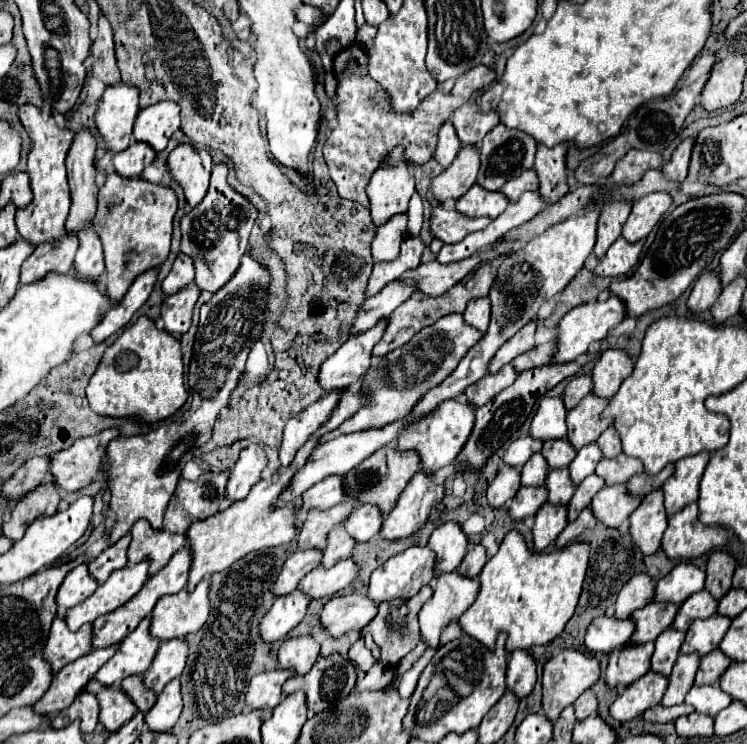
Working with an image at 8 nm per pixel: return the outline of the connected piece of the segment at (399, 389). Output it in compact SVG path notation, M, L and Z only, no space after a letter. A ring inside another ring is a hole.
M449 313L449 317L441 317L435 325L429 325L417 333L409 343L403 347L387 353L381 363L375 367L375 361L367 375L363 377L363 389L371 391L371 401L365 409L359 409L347 421L343 421L337 429L323 435L320 443L335 439L343 433L353 433L369 429L369 427L383 427L387 423L399 421L409 415L413 405L423 397L425 391L437 387L461 361L461 357L481 339L477 329L465 325L461 313Z

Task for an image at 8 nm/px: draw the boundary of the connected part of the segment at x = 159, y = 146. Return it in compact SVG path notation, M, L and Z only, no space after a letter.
M159 101L141 109L133 127L133 137L137 141L149 143L155 151L163 151L167 147L169 137L181 125L179 111L181 109L175 101Z

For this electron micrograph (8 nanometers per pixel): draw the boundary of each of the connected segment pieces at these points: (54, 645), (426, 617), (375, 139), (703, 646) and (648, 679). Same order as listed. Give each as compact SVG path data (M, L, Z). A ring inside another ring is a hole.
M57 615L53 619L53 627L51 627L43 657L47 661L51 661L53 673L57 673L67 663L89 653L91 647L93 647L93 627L91 627L91 623L83 625L79 631L73 633L65 625L65 617Z
M443 573L437 577L433 597L419 611L421 639L427 643L427 647L439 649L441 629L445 629L449 621L457 621L461 613L473 605L477 591L479 583L459 573Z
M353 43L339 51L333 59L335 75L337 75L337 95L339 95L339 109L337 129L331 131L331 135L325 141L323 155L329 165L329 173L333 183L337 185L337 191L343 199L359 201L363 207L367 205L365 197L365 185L369 185L369 179L373 171L379 167L383 157L397 145L405 147L405 159L413 161L417 165L427 163L433 157L433 149L437 147L437 129L445 121L453 117L453 111L461 107L465 101L473 97L473 93L481 91L489 83L495 81L497 73L493 73L491 67L479 65L469 69L469 73L461 75L451 93L449 99L441 93L429 95L413 113L395 113L391 109L387 93L373 81L367 73L367 53L361 49L359 43Z
M721 615L693 621L681 645L681 653L697 653L699 657L707 655L709 651L719 647L729 625L731 625L731 619L721 617Z
M645 673L641 679L631 683L609 707L609 713L613 719L625 723L631 719L637 719L645 713L645 709L651 709L653 705L659 705L663 699L663 693L667 689L667 677L659 673Z

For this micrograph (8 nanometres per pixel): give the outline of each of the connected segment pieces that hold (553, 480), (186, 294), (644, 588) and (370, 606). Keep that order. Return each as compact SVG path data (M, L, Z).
M557 469L557 471L549 471L545 487L549 491L547 495L547 503L551 505L567 505L575 493L575 487L569 479L569 471L567 469Z
M195 283L187 285L185 289L179 289L179 293L167 295L163 301L163 307L161 307L163 329L175 337L183 335L191 325L191 311L193 311L193 305L199 299L199 295L201 295L201 291L197 289Z
M635 575L631 577L623 589L619 591L617 603L615 603L615 619L627 619L635 609L645 607L653 599L653 581L647 575Z
M351 593L329 599L321 613L323 627L333 637L343 637L349 631L361 631L375 617L377 605L365 595Z

